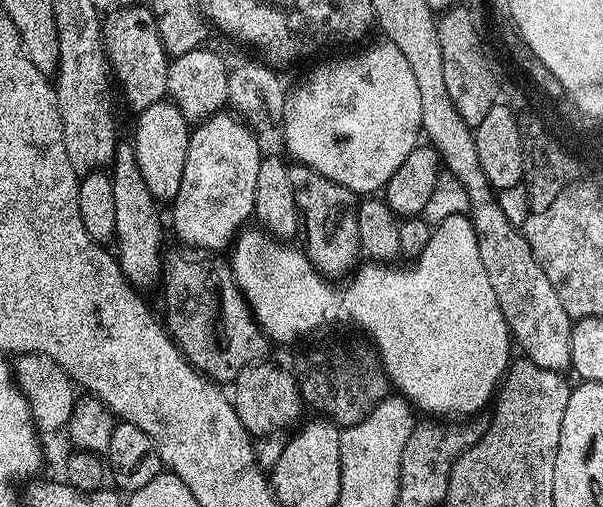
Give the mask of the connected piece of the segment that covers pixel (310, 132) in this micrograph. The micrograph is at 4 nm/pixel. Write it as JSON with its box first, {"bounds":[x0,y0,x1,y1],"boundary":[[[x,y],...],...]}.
{"bounds":[283,40,422,196],"boundary":[[[388,40],[377,42],[374,46],[369,46],[366,50],[359,51],[358,54],[347,55],[346,58],[333,58],[330,62],[321,62],[294,90],[292,87],[288,91],[283,115],[284,126],[285,146],[289,149],[290,156],[297,161],[297,164],[300,164],[306,170],[314,170],[314,172],[321,174],[327,180],[352,190],[358,196],[376,195],[378,191],[388,184],[391,176],[395,176],[399,164],[403,164],[403,160],[418,145],[417,134],[420,135],[422,133],[420,84],[416,82],[415,72],[412,71],[412,62],[407,60],[407,56],[403,56],[398,43]]]}

